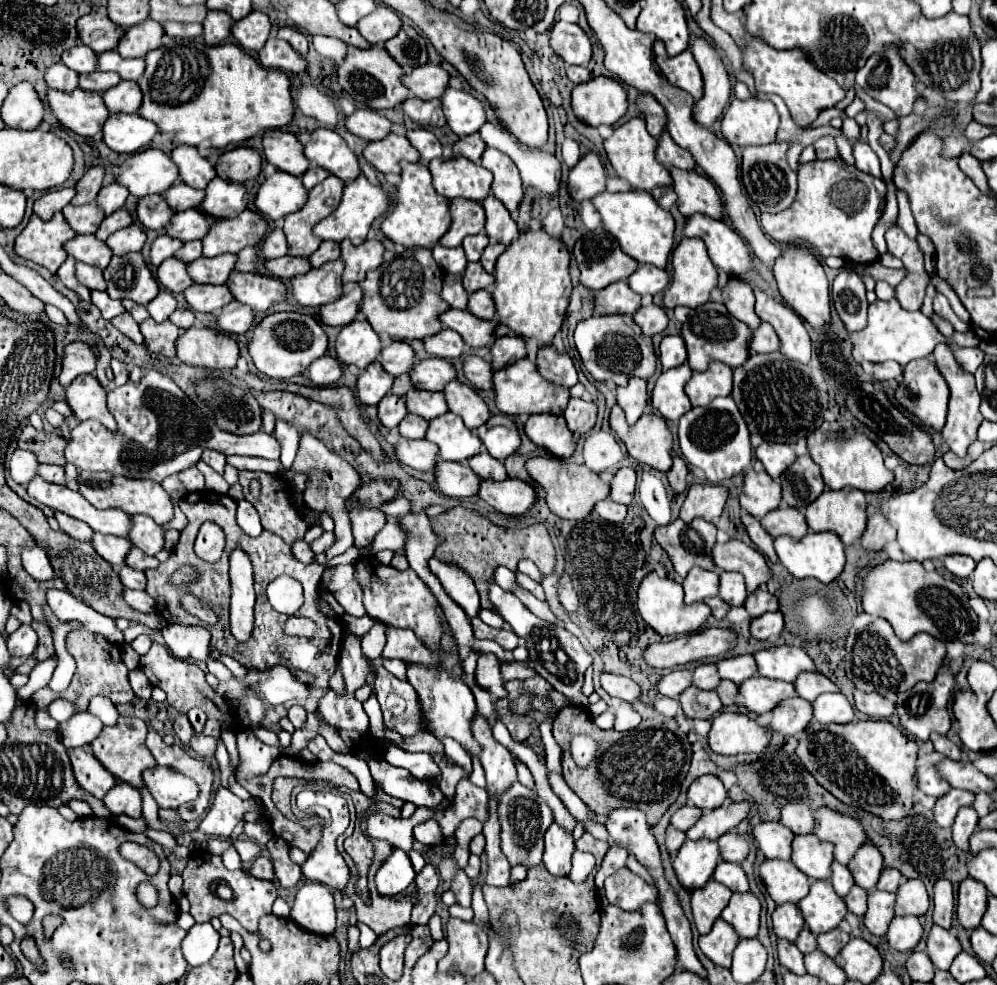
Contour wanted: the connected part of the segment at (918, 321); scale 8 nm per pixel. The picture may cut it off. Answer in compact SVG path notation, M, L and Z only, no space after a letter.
M876 300L874 304L870 304L870 308L868 308L868 326L862 332L852 332L850 338L852 338L852 344L854 344L852 356L854 356L856 362L894 360L902 366L906 366L910 360L926 358L934 350L936 344L978 347L981 341L973 332L960 333L955 331L952 338L944 338L938 332L938 328L920 310L918 312L908 312L898 304L898 300L890 300L890 302Z

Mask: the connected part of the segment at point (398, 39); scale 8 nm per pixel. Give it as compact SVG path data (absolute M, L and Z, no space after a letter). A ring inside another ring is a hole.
M402 24L400 32L386 42L386 50L400 66L410 64L414 68L428 62L426 40L410 24Z

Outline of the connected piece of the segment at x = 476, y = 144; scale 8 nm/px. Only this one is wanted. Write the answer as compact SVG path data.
M472 134L472 136L464 136L460 138L454 146L452 146L452 152L454 156L464 156L468 160L472 160L474 164L480 164L480 154L484 152L484 142L478 134Z

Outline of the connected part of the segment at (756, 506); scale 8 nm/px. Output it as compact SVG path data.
M748 470L744 474L744 488L740 494L740 506L748 510L754 518L762 518L770 510L778 508L782 500L780 484L772 480L764 470L754 472Z

